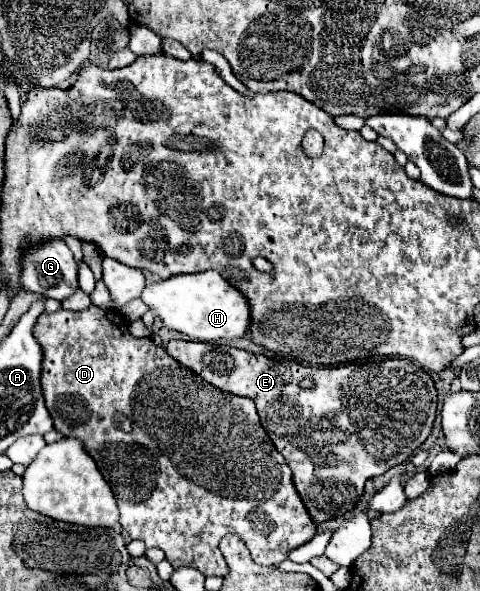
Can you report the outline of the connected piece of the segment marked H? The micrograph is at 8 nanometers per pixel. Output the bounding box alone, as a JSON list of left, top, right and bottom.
[142,271,250,341]

